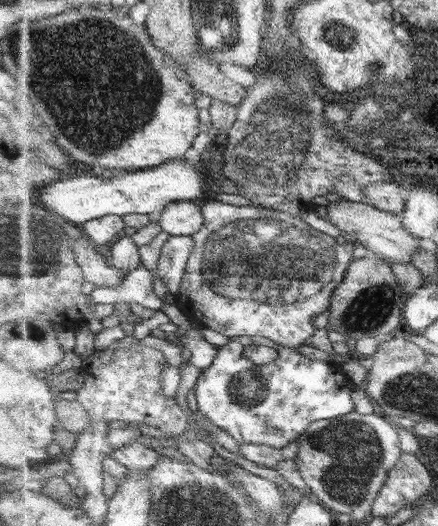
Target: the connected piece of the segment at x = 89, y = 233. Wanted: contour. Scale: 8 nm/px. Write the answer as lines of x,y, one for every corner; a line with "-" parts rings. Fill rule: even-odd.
109,215
99,219
89,220
80,226
84,234
95,246
115,244
122,236
127,226
123,217

